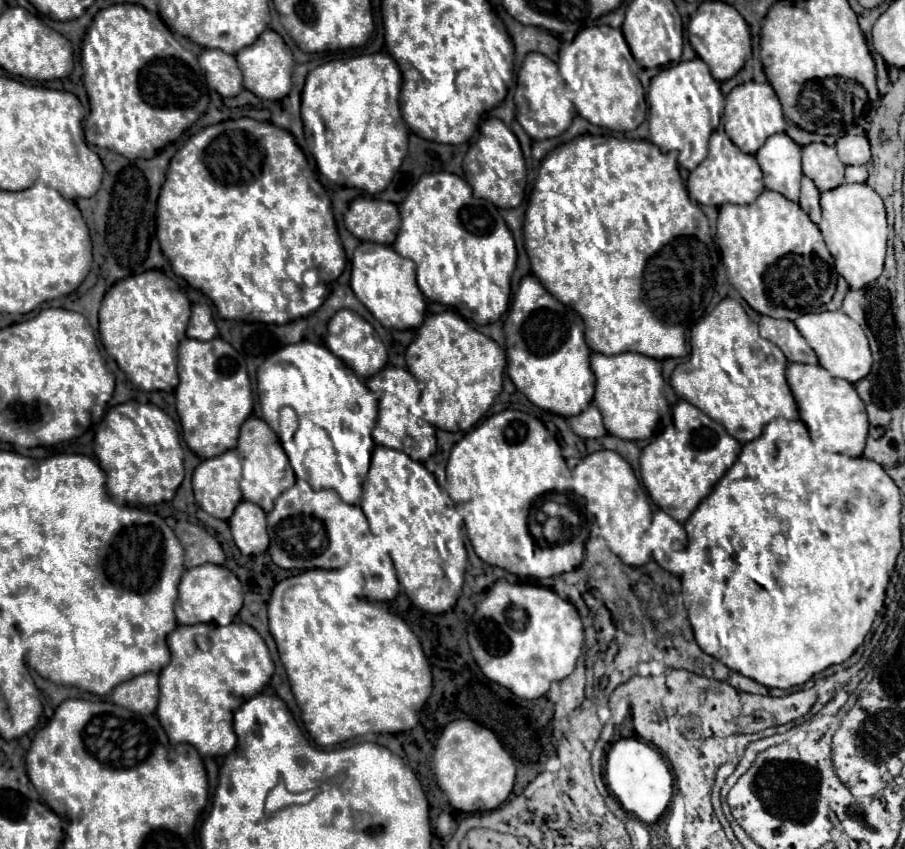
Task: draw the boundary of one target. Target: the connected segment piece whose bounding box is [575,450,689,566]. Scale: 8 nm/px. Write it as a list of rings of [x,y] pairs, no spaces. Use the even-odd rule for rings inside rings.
[[[599,450],[581,460],[575,468],[575,476],[587,480],[585,508],[595,516],[601,534],[613,554],[629,566],[643,566],[651,560],[654,541],[677,540],[687,546],[689,536],[685,524],[681,524],[663,510],[653,512],[649,496],[641,488],[633,468],[613,450]]]

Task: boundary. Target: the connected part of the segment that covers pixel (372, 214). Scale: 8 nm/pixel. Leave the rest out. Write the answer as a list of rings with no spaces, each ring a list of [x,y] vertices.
[[[355,198],[345,214],[345,228],[359,240],[393,244],[401,218],[393,202],[375,198]]]

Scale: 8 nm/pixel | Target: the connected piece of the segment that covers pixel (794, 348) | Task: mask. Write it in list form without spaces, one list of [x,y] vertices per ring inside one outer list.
[[[761,316],[759,320],[759,334],[765,340],[777,344],[789,362],[801,364],[817,364],[817,356],[811,346],[803,340],[799,330],[791,320],[775,320],[771,316]]]

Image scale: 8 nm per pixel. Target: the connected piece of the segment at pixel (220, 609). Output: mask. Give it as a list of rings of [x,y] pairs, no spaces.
[[[203,564],[183,572],[179,584],[179,604],[175,604],[175,616],[179,624],[213,622],[219,626],[227,626],[233,622],[241,606],[243,606],[241,582],[227,568],[217,564]]]

